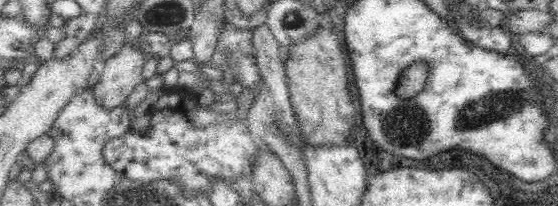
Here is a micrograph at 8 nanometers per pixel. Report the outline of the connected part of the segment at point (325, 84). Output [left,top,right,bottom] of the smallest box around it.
[284,24,357,148]

